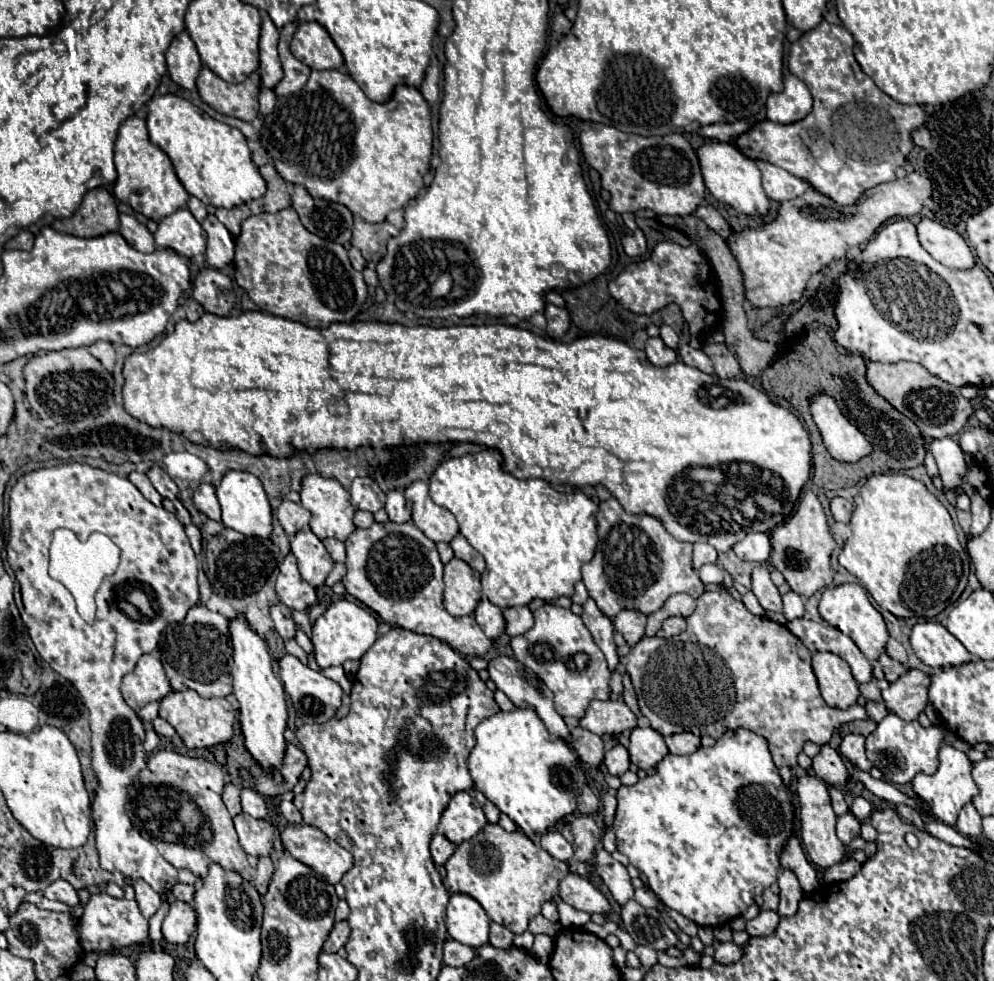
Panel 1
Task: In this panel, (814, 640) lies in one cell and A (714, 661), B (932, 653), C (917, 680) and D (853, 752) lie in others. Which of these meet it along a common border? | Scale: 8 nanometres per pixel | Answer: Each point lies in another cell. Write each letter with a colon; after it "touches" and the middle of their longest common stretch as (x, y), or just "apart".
A: touches (798, 638)
B: apart
C: apart
D: apart

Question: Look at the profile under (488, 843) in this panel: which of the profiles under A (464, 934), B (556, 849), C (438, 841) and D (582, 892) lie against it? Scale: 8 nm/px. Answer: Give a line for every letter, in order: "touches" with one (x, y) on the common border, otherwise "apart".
A: touches (476, 901)
B: touches (550, 854)
C: touches (451, 855)
D: touches (560, 881)

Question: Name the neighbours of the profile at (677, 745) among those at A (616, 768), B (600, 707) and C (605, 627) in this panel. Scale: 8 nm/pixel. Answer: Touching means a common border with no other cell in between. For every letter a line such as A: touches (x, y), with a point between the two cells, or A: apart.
A: apart
B: apart
C: apart

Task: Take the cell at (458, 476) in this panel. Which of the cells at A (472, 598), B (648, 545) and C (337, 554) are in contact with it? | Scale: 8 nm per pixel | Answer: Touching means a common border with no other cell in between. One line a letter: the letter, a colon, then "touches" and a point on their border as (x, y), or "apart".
A: touches (480, 584)
B: touches (596, 543)
C: apart

